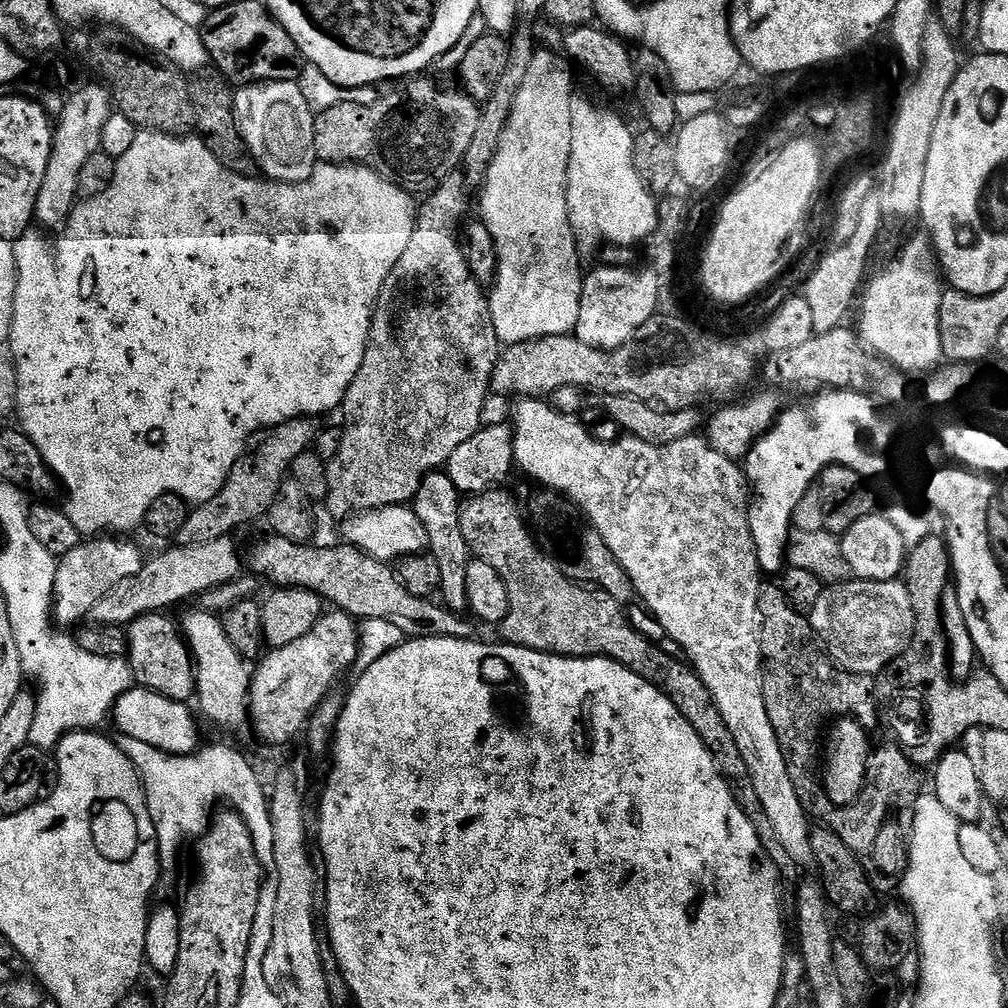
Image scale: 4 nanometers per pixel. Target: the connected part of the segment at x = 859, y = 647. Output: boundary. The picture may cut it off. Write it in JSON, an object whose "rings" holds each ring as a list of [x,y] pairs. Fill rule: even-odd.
{"rings":[[[852,578],[846,584],[825,587],[822,598],[818,598],[818,606],[814,606],[811,610],[810,619],[813,632],[826,645],[831,659],[845,672],[854,672],[858,676],[875,677],[883,672],[901,654],[909,651],[912,641],[916,639],[914,606],[910,606],[910,594],[906,590],[903,579],[900,578],[895,580]]]}

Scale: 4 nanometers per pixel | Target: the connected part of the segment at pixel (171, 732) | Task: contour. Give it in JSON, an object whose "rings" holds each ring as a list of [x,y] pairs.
{"rings":[[[133,686],[120,695],[110,716],[113,721],[116,719],[115,731],[121,736],[129,736],[138,742],[147,742],[149,746],[169,752],[171,756],[191,756],[201,747],[202,741],[200,728],[188,707],[187,703],[171,700],[150,691],[149,688]]]}

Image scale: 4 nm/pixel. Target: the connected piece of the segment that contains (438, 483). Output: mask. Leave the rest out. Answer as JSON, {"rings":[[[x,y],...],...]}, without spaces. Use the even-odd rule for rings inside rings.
{"rings":[[[437,470],[421,481],[420,489],[410,501],[410,507],[414,514],[418,514],[418,522],[426,526],[430,555],[438,562],[438,571],[442,574],[439,599],[450,611],[467,613],[469,609],[466,598],[466,566],[474,557],[468,548],[466,534],[462,534],[462,493],[450,482],[447,471]]]}

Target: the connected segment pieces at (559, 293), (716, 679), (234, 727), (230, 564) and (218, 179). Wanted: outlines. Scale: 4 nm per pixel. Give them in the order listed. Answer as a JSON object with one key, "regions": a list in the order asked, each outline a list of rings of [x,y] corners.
{"regions":[[[[540,50],[534,62],[530,62],[530,70],[526,70],[526,78],[520,83],[518,98],[514,98],[510,122],[506,130],[502,130],[502,138],[482,185],[482,223],[488,227],[496,247],[496,282],[488,292],[488,305],[494,330],[504,346],[575,333],[578,310],[582,306],[586,272],[580,269],[582,257],[568,217],[568,167],[572,145],[570,106],[574,99],[572,72],[557,56]]],[[[520,398],[515,401],[516,413],[513,414],[511,423],[514,425],[515,442],[514,452],[516,464],[524,472],[529,472],[536,480],[541,480],[543,487],[555,490],[562,496],[567,496],[581,512],[584,513],[587,523],[602,534],[606,546],[614,554],[614,558],[626,570],[630,582],[636,587],[636,596],[648,603],[650,611],[656,615],[658,623],[664,627],[664,632],[685,652],[687,663],[691,665],[697,676],[704,684],[706,690],[710,690],[712,703],[718,706],[718,714],[722,714],[722,722],[726,722],[726,730],[730,730],[730,738],[734,738],[734,746],[738,746],[738,754],[742,754],[742,762],[748,771],[748,781],[754,786],[754,794],[758,794],[760,808],[770,818],[770,826],[782,842],[786,854],[797,866],[811,865],[813,856],[811,852],[811,834],[813,825],[802,802],[798,798],[798,790],[794,790],[794,782],[790,778],[790,770],[786,766],[786,758],[782,754],[782,746],[778,746],[778,734],[770,722],[770,714],[766,714],[766,698],[764,697],[764,616],[760,613],[760,589],[762,587],[762,573],[760,563],[756,557],[754,538],[748,521],[748,506],[750,503],[750,488],[746,483],[745,473],[741,465],[735,460],[726,458],[726,454],[718,454],[707,439],[699,435],[687,436],[673,444],[651,444],[642,442],[636,436],[625,435],[624,440],[616,440],[613,444],[607,444],[604,440],[595,440],[582,425],[579,419],[571,416],[563,416],[551,403],[540,398]]],[[[192,606],[182,620],[182,635],[192,654],[192,662],[196,665],[196,695],[195,703],[200,703],[200,708],[220,728],[228,732],[236,732],[249,719],[248,695],[252,692],[252,673],[249,661],[234,650],[234,646],[226,639],[223,619],[217,613],[209,612],[206,608]]],[[[223,536],[214,538],[214,542],[171,546],[172,548],[166,549],[165,552],[158,553],[153,560],[145,559],[138,574],[122,578],[122,582],[106,590],[106,594],[102,594],[102,598],[94,602],[90,613],[91,623],[127,626],[148,612],[172,610],[168,608],[182,603],[183,600],[195,601],[205,592],[229,584],[242,572],[240,548],[234,541],[232,536]]],[[[147,130],[137,131],[134,143],[130,150],[122,154],[116,161],[116,173],[110,182],[110,186],[92,200],[77,203],[73,208],[67,224],[64,225],[60,236],[56,240],[56,249],[48,248],[48,240],[39,236],[36,230],[15,241],[16,265],[18,266],[18,286],[14,294],[14,326],[12,327],[12,339],[10,347],[12,357],[16,360],[18,370],[18,398],[16,399],[15,415],[20,416],[19,427],[34,442],[34,446],[42,454],[44,461],[57,481],[64,483],[68,491],[68,505],[66,511],[70,522],[85,537],[96,538],[101,534],[132,534],[136,527],[144,524],[144,515],[150,510],[150,502],[154,498],[165,496],[172,492],[175,496],[181,496],[188,501],[189,505],[204,504],[210,498],[214,498],[222,490],[222,486],[228,480],[228,475],[234,470],[234,466],[240,461],[248,446],[248,440],[263,428],[273,428],[275,424],[281,424],[287,420],[299,420],[301,418],[320,418],[323,412],[332,412],[344,403],[344,396],[348,388],[354,382],[358,370],[362,366],[362,358],[368,349],[368,335],[372,329],[372,313],[376,310],[376,299],[380,297],[382,286],[394,270],[398,258],[402,258],[406,246],[410,246],[410,238],[416,229],[416,217],[418,215],[418,204],[412,201],[413,193],[405,190],[401,185],[385,178],[372,168],[365,168],[359,164],[324,164],[317,163],[317,175],[311,176],[297,184],[282,184],[267,178],[256,176],[239,176],[237,172],[231,172],[222,162],[218,162],[215,154],[208,149],[207,143],[199,135],[185,134],[183,136],[171,136],[165,132],[150,132]]]]}

